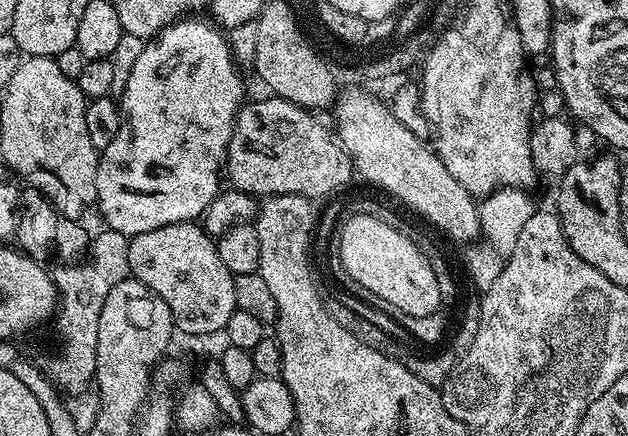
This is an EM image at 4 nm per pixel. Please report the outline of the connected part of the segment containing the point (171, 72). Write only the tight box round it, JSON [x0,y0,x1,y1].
[96,18,246,237]

